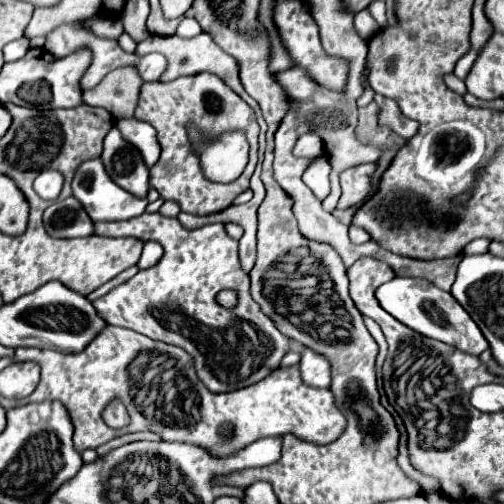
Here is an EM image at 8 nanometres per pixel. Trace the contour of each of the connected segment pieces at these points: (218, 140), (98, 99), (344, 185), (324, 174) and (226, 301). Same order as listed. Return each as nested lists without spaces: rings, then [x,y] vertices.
[[[188,125],[192,151],[200,159],[202,173],[216,183],[236,181],[248,165],[248,141],[240,131],[228,131],[208,139],[196,125]]]
[[[120,67],[108,73],[100,85],[84,91],[84,101],[92,107],[108,109],[114,119],[130,119],[138,105],[142,77],[134,67]]]
[[[374,163],[361,164],[355,167],[350,167],[346,171],[340,173],[340,185],[342,197],[338,207],[340,209],[358,209],[372,193],[372,175],[376,171]]]
[[[320,155],[320,157],[316,157],[316,161],[308,167],[308,171],[304,173],[304,183],[312,189],[312,193],[320,199],[320,201],[324,201],[328,195],[330,195],[330,179],[328,179],[328,175],[330,175],[330,163],[328,163],[328,159],[324,157],[324,155]]]
[[[223,290],[217,295],[217,301],[221,306],[231,309],[235,307],[238,302],[237,294],[232,290]]]

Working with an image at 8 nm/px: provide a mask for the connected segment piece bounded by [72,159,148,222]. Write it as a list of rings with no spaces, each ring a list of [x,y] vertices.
[[[92,159],[86,161],[78,167],[76,177],[72,181],[72,189],[74,189],[74,197],[84,205],[86,213],[92,217],[92,221],[126,221],[132,217],[138,217],[145,212],[148,205],[148,199],[140,199],[140,197],[132,197],[132,193],[120,189],[104,171],[104,165],[100,159]]]

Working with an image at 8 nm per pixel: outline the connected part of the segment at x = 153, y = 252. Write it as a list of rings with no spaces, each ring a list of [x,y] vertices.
[[[155,241],[144,243],[140,261],[138,261],[138,269],[150,269],[154,267],[162,257],[162,245]]]

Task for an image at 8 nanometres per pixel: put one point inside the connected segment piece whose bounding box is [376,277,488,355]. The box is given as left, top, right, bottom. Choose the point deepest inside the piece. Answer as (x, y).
(417, 303)

